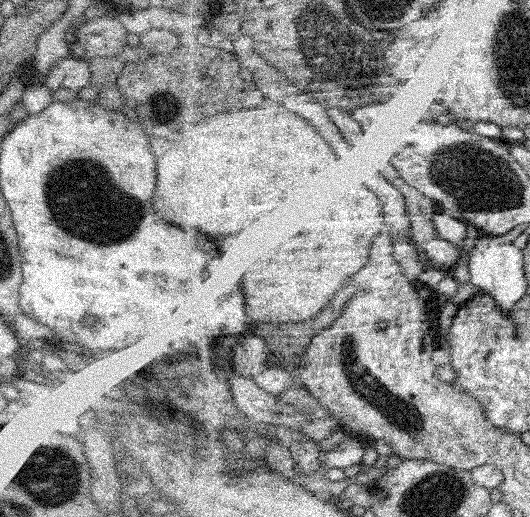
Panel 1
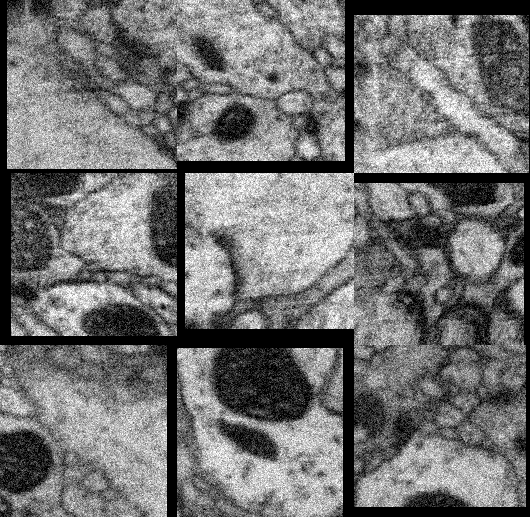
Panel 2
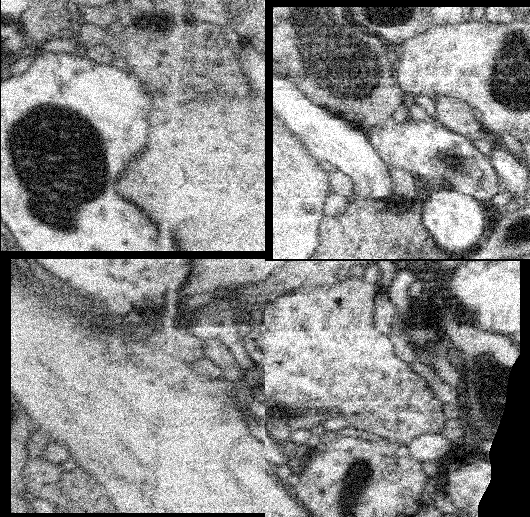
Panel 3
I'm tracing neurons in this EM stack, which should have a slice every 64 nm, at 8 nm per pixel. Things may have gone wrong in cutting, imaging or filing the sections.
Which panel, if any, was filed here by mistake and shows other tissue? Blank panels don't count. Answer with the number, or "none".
none

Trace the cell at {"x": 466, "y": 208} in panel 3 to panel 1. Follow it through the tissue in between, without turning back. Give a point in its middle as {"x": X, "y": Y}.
{"x": 498, "y": 267}

